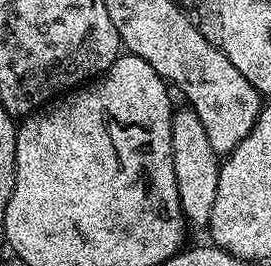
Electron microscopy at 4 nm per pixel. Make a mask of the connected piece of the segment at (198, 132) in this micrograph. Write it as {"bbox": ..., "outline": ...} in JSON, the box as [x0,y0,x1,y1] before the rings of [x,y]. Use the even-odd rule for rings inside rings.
{"bbox":[171,108,221,227],"outline":[[[190,108],[176,109],[171,116],[171,155],[173,156],[173,172],[177,180],[179,203],[183,209],[184,219],[195,226],[206,227],[211,221],[213,200],[217,200],[217,180],[221,165],[220,155],[209,144],[209,136],[205,136],[205,128]]]}

